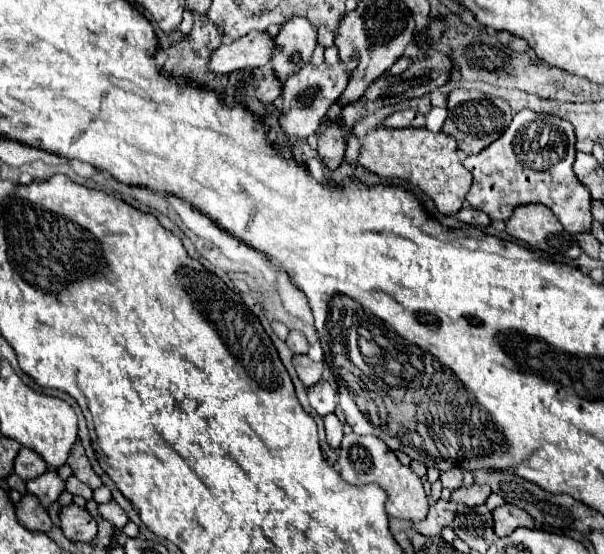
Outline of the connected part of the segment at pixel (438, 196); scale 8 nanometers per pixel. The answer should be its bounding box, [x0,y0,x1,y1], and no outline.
[359,129,471,215]

